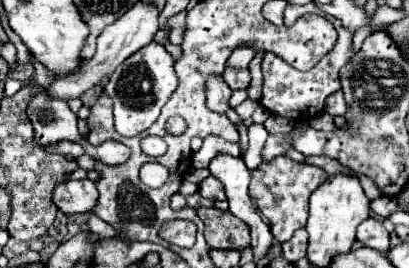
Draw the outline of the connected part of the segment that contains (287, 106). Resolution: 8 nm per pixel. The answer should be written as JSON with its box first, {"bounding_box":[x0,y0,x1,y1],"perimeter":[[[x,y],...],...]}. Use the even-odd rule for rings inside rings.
{"bounding_box":[260,16,354,122],"perimeter":[[[328,16],[327,19],[334,24],[336,32],[338,32],[338,40],[334,44],[334,48],[308,72],[300,72],[296,68],[292,68],[288,62],[284,62],[282,58],[278,58],[276,54],[266,54],[262,60],[262,74],[264,74],[264,86],[262,86],[262,98],[260,104],[270,110],[272,114],[284,116],[292,122],[308,122],[312,116],[320,114],[324,110],[324,102],[330,94],[340,90],[340,80],[338,80],[338,72],[340,68],[352,58],[352,36],[354,32],[344,28],[342,22],[334,16]]]}

